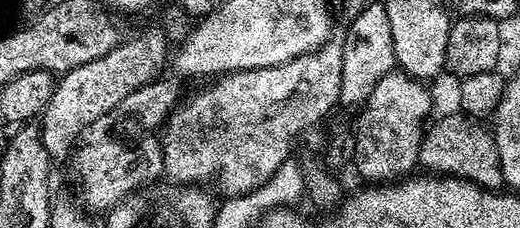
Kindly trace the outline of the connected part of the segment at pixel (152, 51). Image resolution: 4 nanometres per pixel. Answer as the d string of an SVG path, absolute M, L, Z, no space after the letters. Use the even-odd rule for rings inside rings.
M161 27L146 28L139 36L123 39L104 58L96 58L92 62L84 62L84 66L76 66L72 70L61 73L55 83L54 93L48 106L40 117L40 135L44 150L51 161L58 162L71 155L78 147L82 133L89 128L96 118L108 114L112 106L124 102L128 94L137 88L151 83L161 72L162 66L167 65L168 41Z

